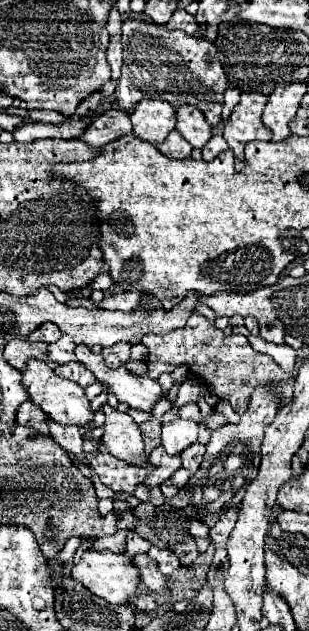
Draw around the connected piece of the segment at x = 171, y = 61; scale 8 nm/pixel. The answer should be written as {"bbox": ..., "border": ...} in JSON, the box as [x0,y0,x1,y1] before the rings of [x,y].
{"bbox":[115,18,227,126],"border":[[[137,18],[123,22],[123,68],[115,90],[121,110],[131,110],[145,98],[161,98],[173,104],[173,108],[191,104],[205,114],[211,126],[217,126],[221,120],[225,88],[227,78],[221,64],[217,64],[213,42],[193,38],[183,30],[169,30],[165,24]]]}

